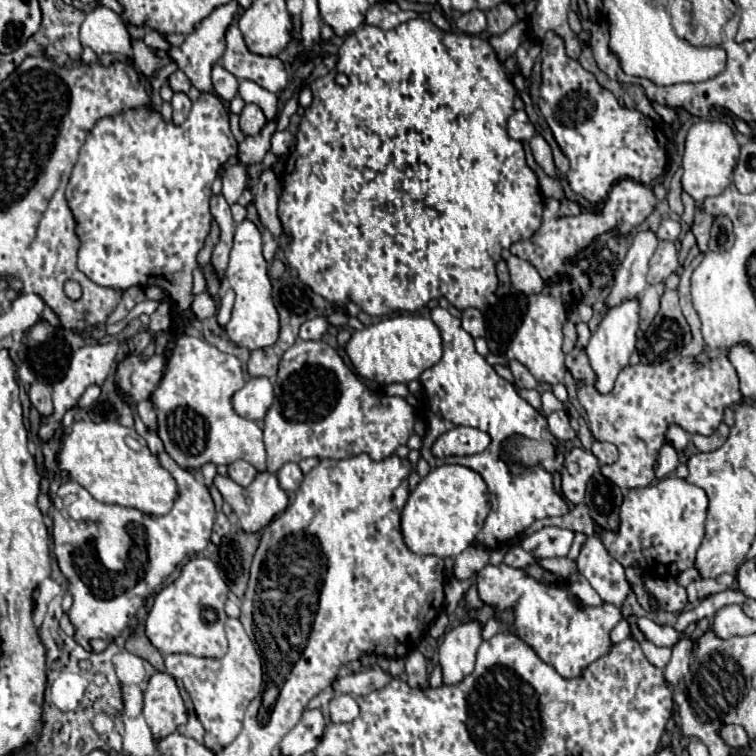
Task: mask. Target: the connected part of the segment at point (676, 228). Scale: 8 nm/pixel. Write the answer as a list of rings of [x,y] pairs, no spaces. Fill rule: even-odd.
[[[663,221],[657,231],[659,239],[665,239],[665,241],[677,241],[679,233],[681,233],[681,225],[677,221]]]

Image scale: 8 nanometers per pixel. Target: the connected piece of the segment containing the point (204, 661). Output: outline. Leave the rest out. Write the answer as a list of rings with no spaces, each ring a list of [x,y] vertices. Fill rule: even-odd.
[[[227,619],[225,633],[229,639],[229,651],[221,659],[195,657],[195,655],[167,655],[165,657],[167,673],[183,681],[183,687],[195,705],[195,713],[205,727],[205,745],[211,751],[223,749],[239,735],[247,705],[263,691],[261,657],[257,655],[255,645],[245,633],[241,621]]]

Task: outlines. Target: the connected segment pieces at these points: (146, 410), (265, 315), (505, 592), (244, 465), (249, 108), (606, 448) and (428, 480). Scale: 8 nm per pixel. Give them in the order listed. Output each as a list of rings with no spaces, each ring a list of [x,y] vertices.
[[[139,401],[137,403],[137,411],[139,411],[139,417],[143,419],[143,423],[147,425],[149,431],[155,431],[157,429],[157,419],[155,419],[155,409],[151,405],[151,401]]]
[[[245,219],[237,225],[235,241],[231,247],[231,259],[225,269],[225,279],[235,291],[235,305],[231,311],[231,319],[225,325],[225,335],[233,345],[245,347],[249,351],[271,347],[279,337],[279,315],[273,305],[271,281],[267,275],[267,261],[263,259],[261,245],[263,241],[259,229],[249,219]]]
[[[505,563],[483,567],[477,573],[475,585],[479,599],[495,609],[495,619],[501,619],[503,611],[513,611],[513,623],[505,627],[505,631],[525,641],[543,663],[551,665],[565,679],[579,677],[585,667],[611,651],[613,643],[609,633],[623,619],[617,605],[603,603],[599,607],[585,605],[579,609],[579,599],[565,583],[545,585],[525,569],[513,569]]]
[[[235,461],[229,465],[229,477],[239,483],[241,487],[247,487],[251,485],[251,481],[255,479],[257,475],[257,469],[253,465],[249,465],[247,461]]]
[[[245,105],[239,117],[241,117],[241,131],[245,135],[257,135],[267,123],[263,111],[257,105]]]
[[[593,441],[591,451],[595,453],[595,457],[599,459],[599,465],[610,465],[617,461],[619,452],[615,445],[611,443],[601,443],[601,441]]]
[[[441,465],[423,477],[405,503],[401,515],[405,545],[419,555],[455,557],[475,541],[489,511],[489,492],[479,473],[463,465]]]

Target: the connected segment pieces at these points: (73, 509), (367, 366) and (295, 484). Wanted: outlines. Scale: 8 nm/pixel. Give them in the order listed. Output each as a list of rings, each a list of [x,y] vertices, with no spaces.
[[[167,453],[157,455],[163,469],[167,469],[173,479],[177,481],[177,499],[173,509],[163,517],[153,515],[141,515],[141,511],[135,511],[131,507],[117,507],[99,503],[91,497],[87,489],[83,489],[75,481],[67,481],[59,487],[55,503],[53,503],[53,541],[55,541],[55,555],[59,561],[59,567],[63,575],[69,581],[69,593],[73,595],[73,605],[67,611],[75,635],[73,639],[85,649],[91,651],[89,641],[103,639],[111,643],[115,637],[119,637],[131,623],[131,619],[143,609],[145,599],[159,589],[167,577],[185,561],[193,559],[197,553],[201,553],[211,539],[211,529],[215,521],[215,503],[211,499],[211,493],[205,483],[197,481],[195,475],[181,469]]]
[[[403,313],[355,331],[345,351],[361,377],[381,385],[391,385],[419,379],[425,369],[433,367],[443,357],[443,341],[437,325],[429,316]]]
[[[287,463],[279,469],[277,473],[277,481],[279,481],[279,487],[285,491],[285,493],[293,493],[299,489],[301,481],[303,481],[303,473],[299,469],[297,463]]]

